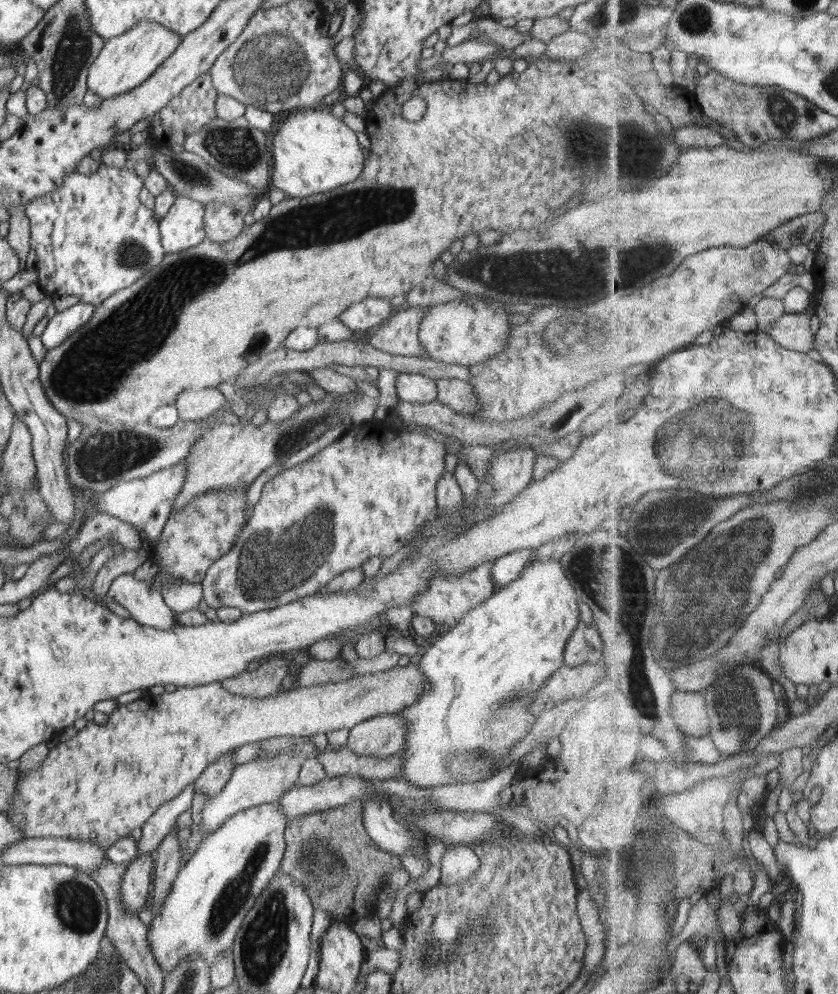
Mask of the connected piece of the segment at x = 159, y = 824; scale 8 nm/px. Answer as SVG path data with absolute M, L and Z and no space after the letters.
M194 783L188 785L176 798L164 803L143 824L142 837L137 842L138 857L150 853L154 854L162 839L173 829L176 817L192 807L194 800Z

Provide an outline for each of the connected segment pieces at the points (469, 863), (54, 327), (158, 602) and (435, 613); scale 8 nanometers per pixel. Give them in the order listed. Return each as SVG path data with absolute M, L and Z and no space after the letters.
M454 844L448 846L442 857L441 880L448 885L462 883L480 869L482 858L474 844Z
M78 303L67 310L56 313L48 320L48 325L39 337L47 350L53 349L56 345L62 344L66 337L78 330L83 324L88 323L94 313L95 306L86 303Z
M132 572L112 581L106 595L126 608L138 624L162 630L178 626L162 593L153 591L148 581L137 580Z
M430 579L427 589L418 593L410 602L410 608L414 616L430 618L433 624L442 626L456 626L461 618L472 609L472 602L466 592L472 592L468 588L472 584L468 582L448 582L448 580Z

